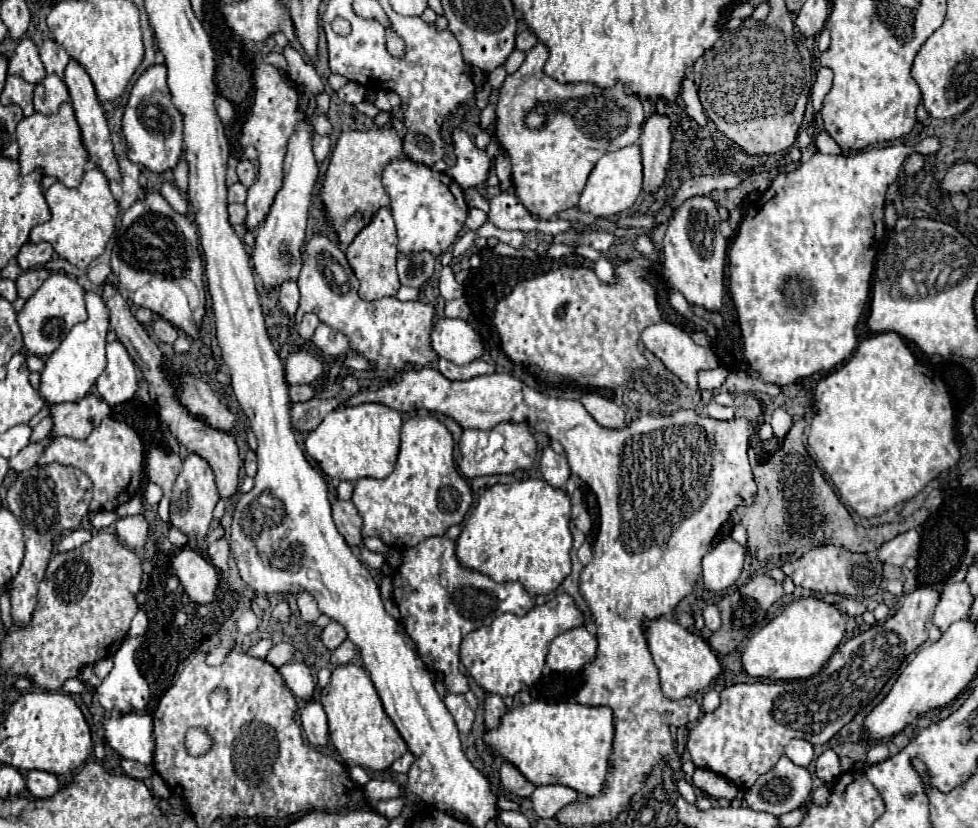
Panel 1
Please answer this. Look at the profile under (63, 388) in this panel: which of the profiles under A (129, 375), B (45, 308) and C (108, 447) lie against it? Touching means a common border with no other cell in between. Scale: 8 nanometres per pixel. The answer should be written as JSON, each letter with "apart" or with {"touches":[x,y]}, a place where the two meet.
{"A":{"touches":[105,365]},"B":{"touches":[73,325]},"C":"apart"}

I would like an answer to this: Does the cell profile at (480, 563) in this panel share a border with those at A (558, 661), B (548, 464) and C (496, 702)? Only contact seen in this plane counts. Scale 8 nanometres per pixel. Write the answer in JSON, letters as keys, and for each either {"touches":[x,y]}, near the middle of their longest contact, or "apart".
{"A":"apart","B":{"touches":[551,484]},"C":"apart"}

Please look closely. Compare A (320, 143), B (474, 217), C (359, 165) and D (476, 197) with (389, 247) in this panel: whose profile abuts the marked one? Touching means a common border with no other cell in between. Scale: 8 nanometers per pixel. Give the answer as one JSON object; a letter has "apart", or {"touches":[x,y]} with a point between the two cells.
{"A":"apart","B":"apart","C":{"touches":[365,225]},"D":"apart"}

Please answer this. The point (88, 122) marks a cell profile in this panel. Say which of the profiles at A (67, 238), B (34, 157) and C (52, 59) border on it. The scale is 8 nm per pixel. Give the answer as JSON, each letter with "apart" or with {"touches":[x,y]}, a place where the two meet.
{"A":{"touches":[103,173]},"B":{"touches":[80,129]},"C":{"touches":[65,67]}}

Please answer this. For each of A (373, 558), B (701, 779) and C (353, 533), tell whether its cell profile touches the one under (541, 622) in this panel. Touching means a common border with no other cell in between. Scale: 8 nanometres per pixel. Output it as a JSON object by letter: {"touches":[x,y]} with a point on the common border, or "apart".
{"A":"apart","B":"apart","C":"apart"}

